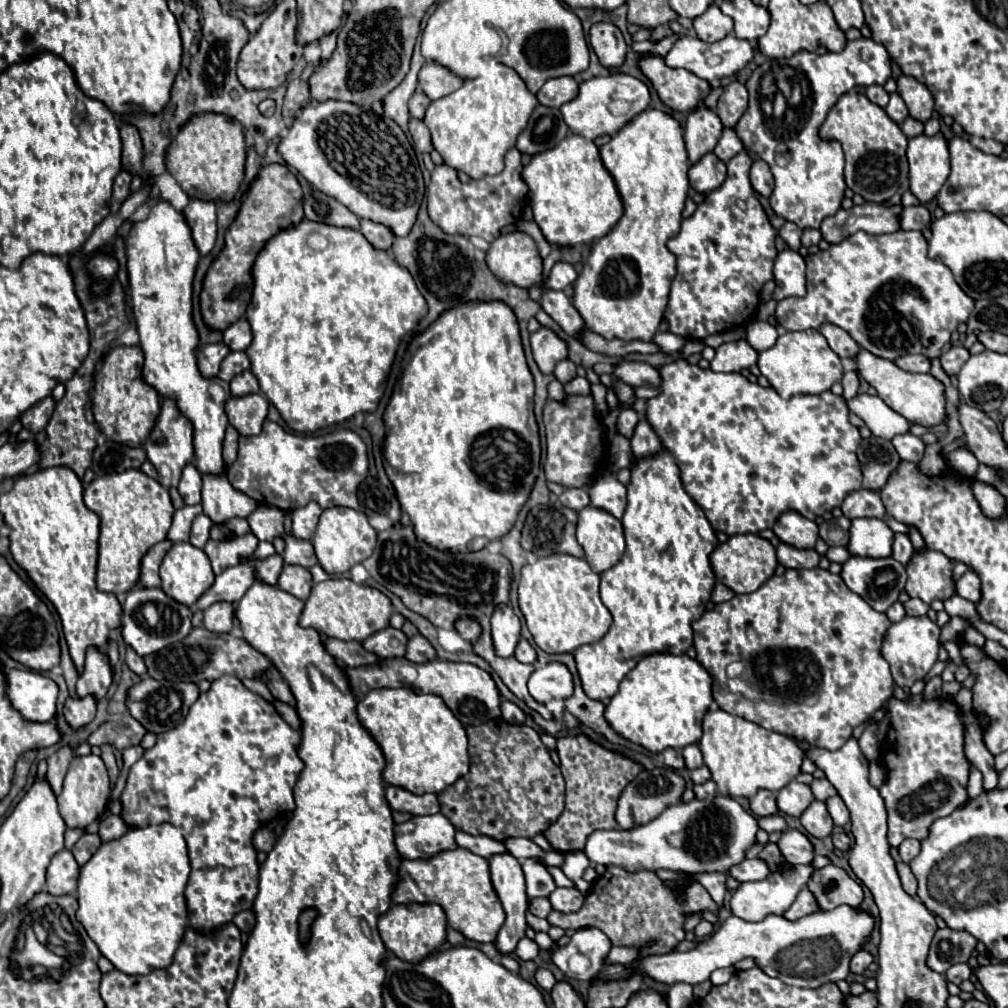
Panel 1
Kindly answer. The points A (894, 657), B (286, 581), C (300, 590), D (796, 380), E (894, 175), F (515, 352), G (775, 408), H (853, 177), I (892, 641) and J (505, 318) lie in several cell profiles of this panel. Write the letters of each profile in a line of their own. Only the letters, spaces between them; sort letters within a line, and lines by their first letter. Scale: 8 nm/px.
A I
B C
D
E H
F J
G

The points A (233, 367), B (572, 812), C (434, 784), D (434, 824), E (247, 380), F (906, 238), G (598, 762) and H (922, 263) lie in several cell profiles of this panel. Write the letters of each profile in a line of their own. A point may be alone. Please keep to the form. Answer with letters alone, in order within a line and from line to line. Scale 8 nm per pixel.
A
B G
C
D
E
F H

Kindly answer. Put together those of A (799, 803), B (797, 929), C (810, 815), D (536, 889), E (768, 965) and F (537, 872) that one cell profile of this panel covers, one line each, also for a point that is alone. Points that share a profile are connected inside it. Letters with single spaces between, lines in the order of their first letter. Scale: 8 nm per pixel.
A
B E
C
D F

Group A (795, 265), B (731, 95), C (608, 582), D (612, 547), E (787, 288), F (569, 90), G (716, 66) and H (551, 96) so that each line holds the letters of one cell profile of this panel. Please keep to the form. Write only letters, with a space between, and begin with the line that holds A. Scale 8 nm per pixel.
A E
B
C
D
F H
G

